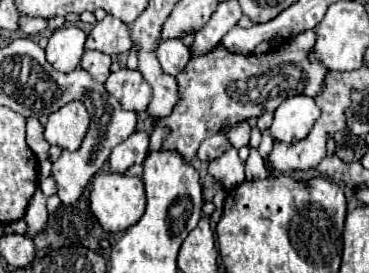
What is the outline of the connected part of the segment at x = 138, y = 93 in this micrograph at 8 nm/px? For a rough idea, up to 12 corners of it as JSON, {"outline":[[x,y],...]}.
{"outline":[[120,69],[106,81],[122,109],[144,113],[152,87],[140,71]]}

